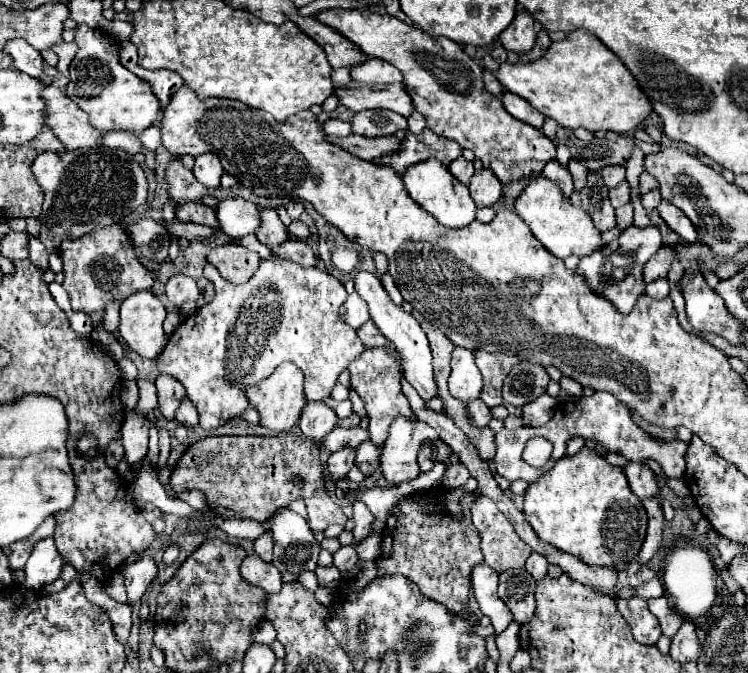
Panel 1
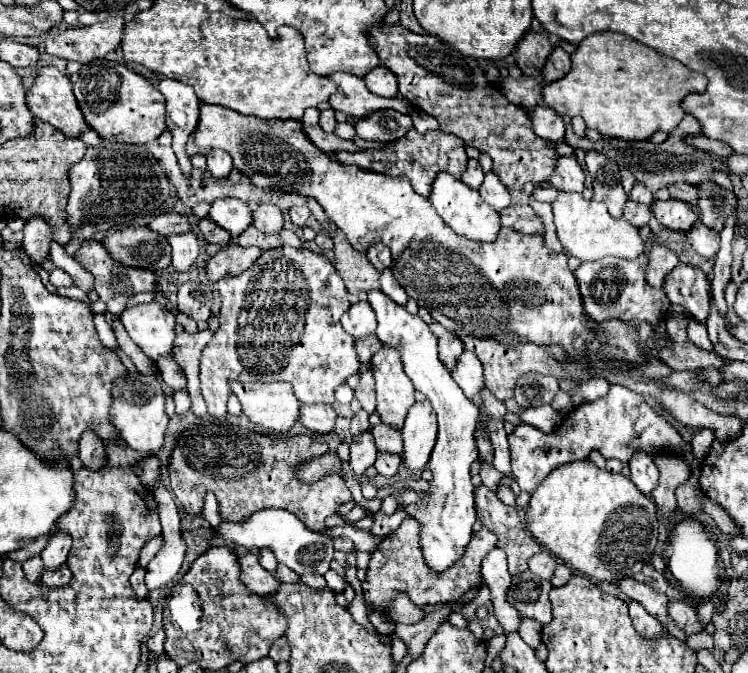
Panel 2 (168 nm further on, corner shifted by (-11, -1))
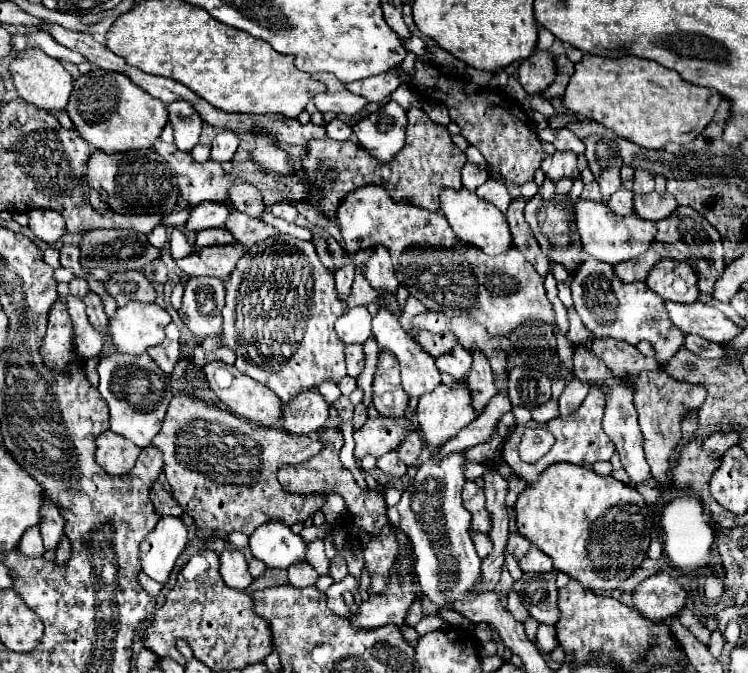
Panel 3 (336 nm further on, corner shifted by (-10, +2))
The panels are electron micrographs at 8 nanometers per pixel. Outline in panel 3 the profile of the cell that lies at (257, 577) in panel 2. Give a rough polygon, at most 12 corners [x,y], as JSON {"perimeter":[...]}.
{"perimeter":[[221,552],[221,576],[229,588],[245,590],[253,578],[243,552]]}

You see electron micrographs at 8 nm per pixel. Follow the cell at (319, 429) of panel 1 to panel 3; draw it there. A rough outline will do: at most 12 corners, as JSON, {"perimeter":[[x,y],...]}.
{"perimeter":[[305,390],[283,406],[281,426],[289,434],[319,432],[329,404]]}

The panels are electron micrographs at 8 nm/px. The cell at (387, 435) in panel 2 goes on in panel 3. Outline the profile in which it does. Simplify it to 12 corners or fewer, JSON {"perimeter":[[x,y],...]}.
{"perimeter":[[409,434],[397,454],[407,466],[415,466],[423,450],[423,438]]}

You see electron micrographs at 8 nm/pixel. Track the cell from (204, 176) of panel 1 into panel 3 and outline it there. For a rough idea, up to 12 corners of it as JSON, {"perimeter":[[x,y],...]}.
{"perimeter":[[221,130],[211,144],[211,160],[231,162],[239,136]]}

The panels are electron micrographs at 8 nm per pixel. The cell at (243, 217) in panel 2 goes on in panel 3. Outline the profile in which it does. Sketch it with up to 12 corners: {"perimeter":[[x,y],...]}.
{"perimeter":[[201,202],[185,222],[189,232],[225,226],[229,206]]}

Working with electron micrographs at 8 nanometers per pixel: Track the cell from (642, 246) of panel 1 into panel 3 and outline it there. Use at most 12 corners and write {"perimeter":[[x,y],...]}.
{"perimeter":[[587,260],[571,282],[595,338],[651,342],[665,364],[685,334],[665,300]]}

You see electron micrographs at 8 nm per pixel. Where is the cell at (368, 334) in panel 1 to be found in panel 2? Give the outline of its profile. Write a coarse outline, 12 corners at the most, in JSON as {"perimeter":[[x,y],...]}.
{"perimeter":[[376,335],[356,339],[356,353],[362,363],[382,347]]}

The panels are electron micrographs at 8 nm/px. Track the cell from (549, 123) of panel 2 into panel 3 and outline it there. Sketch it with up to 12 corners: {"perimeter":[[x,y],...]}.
{"perimeter":[[545,128],[539,136],[557,150],[585,154],[585,144],[569,128]]}

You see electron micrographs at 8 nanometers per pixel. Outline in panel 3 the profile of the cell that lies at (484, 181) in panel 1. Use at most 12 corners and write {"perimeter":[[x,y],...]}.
{"perimeter":[[489,178],[475,190],[479,198],[507,212],[511,202],[505,184]]}

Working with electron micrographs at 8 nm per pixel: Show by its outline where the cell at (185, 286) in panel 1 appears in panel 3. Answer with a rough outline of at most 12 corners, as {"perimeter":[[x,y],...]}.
{"perimeter":[[191,278],[179,316],[195,336],[223,334],[223,280]]}

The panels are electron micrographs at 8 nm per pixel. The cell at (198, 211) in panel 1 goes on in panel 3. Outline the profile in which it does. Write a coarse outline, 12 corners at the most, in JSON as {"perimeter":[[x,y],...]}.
{"perimeter":[[225,228],[201,230],[195,244],[225,246],[233,244],[231,232]]}

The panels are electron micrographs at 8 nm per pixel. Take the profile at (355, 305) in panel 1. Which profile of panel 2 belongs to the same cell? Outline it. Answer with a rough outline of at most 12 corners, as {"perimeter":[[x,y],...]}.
{"perimeter":[[358,301],[342,317],[354,339],[374,335],[376,313]]}

